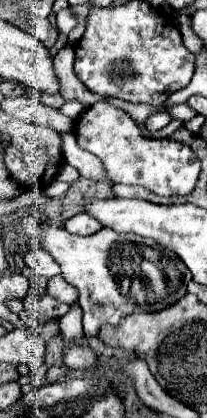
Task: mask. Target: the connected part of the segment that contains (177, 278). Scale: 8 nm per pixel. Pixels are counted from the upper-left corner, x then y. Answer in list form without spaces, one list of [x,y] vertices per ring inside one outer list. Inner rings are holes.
[[[29,215],[17,223],[17,233],[25,239],[43,235],[43,245],[59,263],[63,279],[79,291],[83,329],[87,337],[97,335],[103,325],[119,325],[119,321],[131,313],[167,309],[187,293],[187,283],[191,281],[191,271],[179,255],[153,239],[135,233],[117,233],[103,227],[93,235],[81,237],[49,223],[39,223]]]

